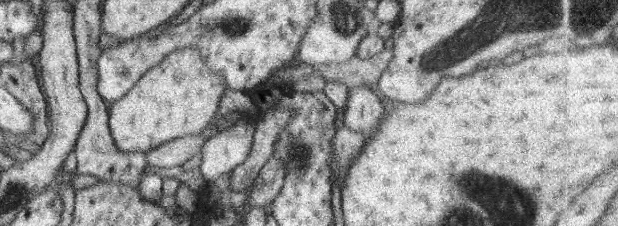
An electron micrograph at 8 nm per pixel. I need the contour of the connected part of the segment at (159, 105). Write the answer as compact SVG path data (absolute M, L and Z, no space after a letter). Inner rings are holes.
M185 49L169 54L167 58L163 59L158 66L155 66L153 69L147 70L143 74L142 78L139 78L139 81L133 86L120 100L109 104L109 128L111 130L111 136L115 140L115 146L119 148L118 150L125 154L145 154L158 146L161 146L164 142L169 142L170 140L175 140L187 135L199 135L204 128L207 128L211 119L216 115L217 110L219 109L219 100L221 95L227 88L224 86L223 80L220 78L219 74L215 71L211 71L203 62L202 55L200 51L196 49Z

